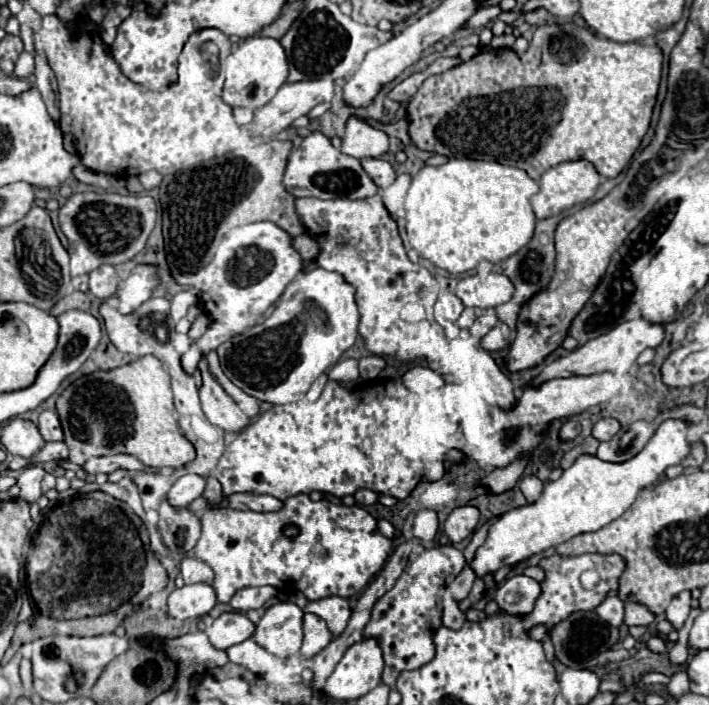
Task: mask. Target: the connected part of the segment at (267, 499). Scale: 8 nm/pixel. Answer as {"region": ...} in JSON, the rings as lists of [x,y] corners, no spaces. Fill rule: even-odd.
{"region":[[[233,494],[229,498],[229,508],[233,510],[253,510],[253,512],[277,512],[281,500],[267,494]]]}

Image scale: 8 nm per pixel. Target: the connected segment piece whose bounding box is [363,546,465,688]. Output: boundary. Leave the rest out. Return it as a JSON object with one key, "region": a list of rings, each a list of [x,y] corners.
{"region":[[[437,546],[423,550],[423,554],[409,566],[409,570],[401,574],[395,588],[375,604],[371,620],[363,634],[377,638],[383,648],[385,670],[381,680],[387,686],[395,686],[399,672],[421,668],[435,656],[433,634],[441,626],[441,592],[449,582],[457,578],[463,566],[463,552],[455,546]]]}

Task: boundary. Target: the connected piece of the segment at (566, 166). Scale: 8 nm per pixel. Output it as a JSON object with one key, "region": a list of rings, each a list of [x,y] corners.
{"region":[[[577,160],[577,162],[561,162],[553,168],[549,168],[541,180],[539,180],[539,192],[531,198],[531,206],[533,206],[533,212],[537,216],[537,220],[545,220],[545,218],[551,218],[551,216],[559,216],[561,212],[577,206],[577,204],[583,204],[587,202],[589,198],[593,198],[597,186],[601,182],[601,176],[597,174],[595,166],[587,160]]]}

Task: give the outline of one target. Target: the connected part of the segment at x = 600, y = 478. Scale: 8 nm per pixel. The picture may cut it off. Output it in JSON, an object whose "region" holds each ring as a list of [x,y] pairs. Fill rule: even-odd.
{"region":[[[681,418],[661,422],[645,448],[633,456],[633,460],[625,460],[625,464],[609,464],[591,454],[579,456],[559,480],[545,484],[543,494],[535,504],[525,504],[499,516],[499,520],[489,528],[485,544],[477,548],[471,568],[477,572],[477,576],[485,576],[499,570],[503,564],[517,566],[577,534],[597,532],[599,528],[607,526],[627,512],[643,488],[659,482],[669,466],[681,464],[681,460],[691,452],[691,444],[685,438],[689,426],[691,424]]]}

